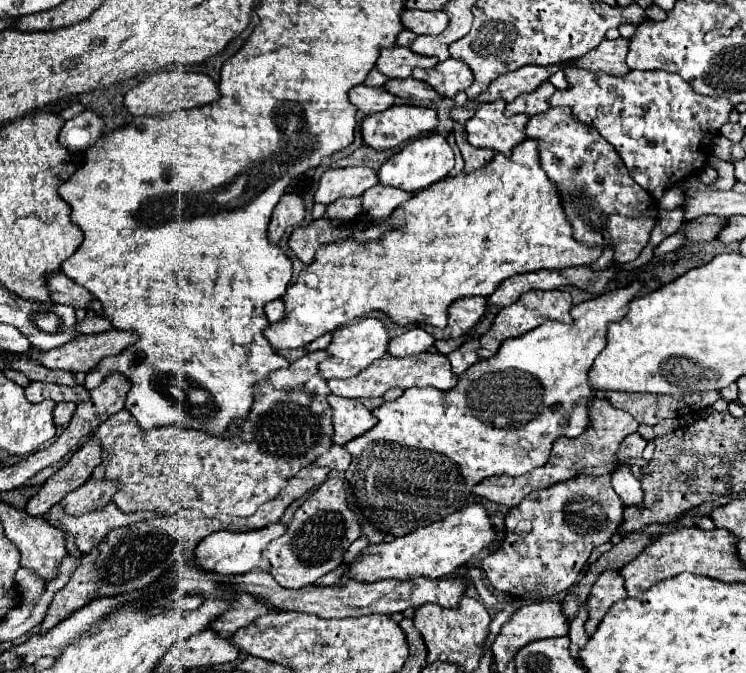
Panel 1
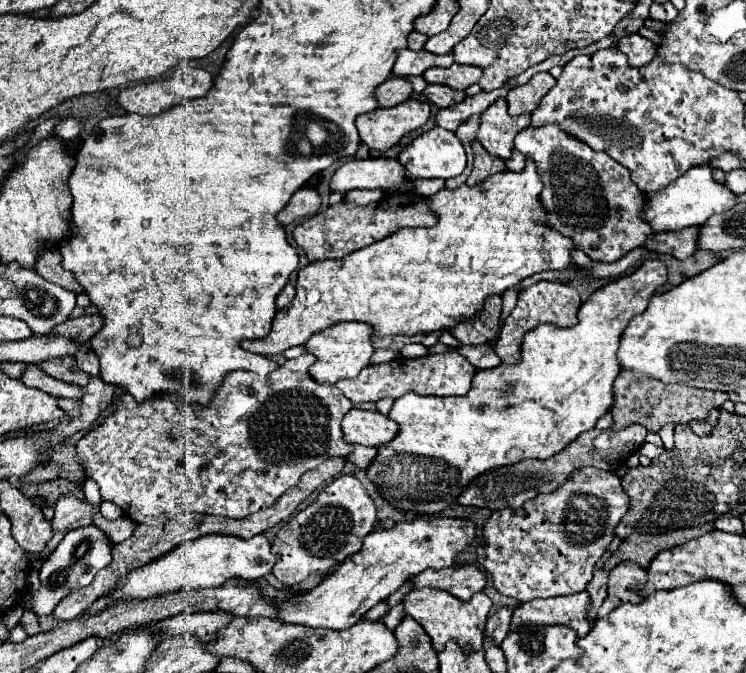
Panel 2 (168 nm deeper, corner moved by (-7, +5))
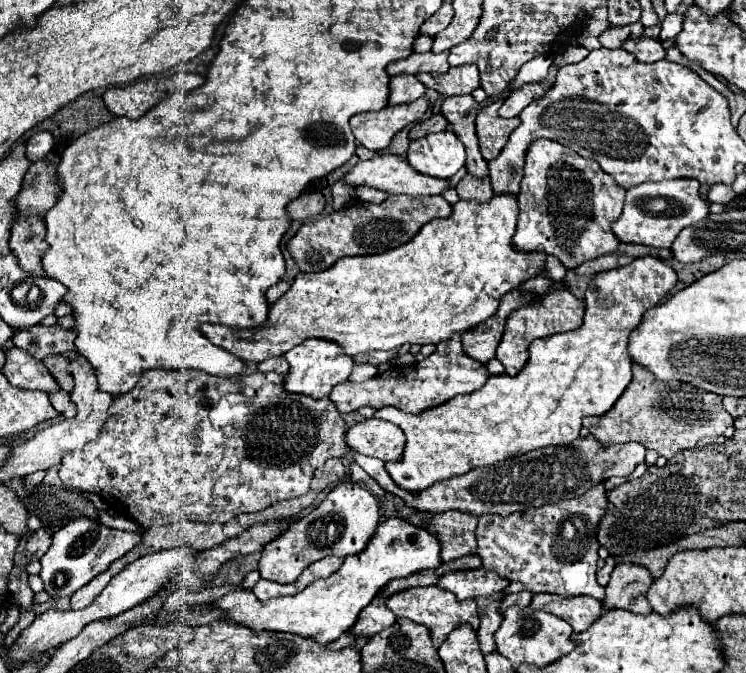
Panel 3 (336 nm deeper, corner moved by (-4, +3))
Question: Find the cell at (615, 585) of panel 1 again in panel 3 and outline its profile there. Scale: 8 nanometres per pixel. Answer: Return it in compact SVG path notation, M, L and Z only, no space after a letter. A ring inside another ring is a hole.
M616 564L606 586L604 610L630 610L636 614L652 612L646 592L652 584L652 576L644 566L638 564Z

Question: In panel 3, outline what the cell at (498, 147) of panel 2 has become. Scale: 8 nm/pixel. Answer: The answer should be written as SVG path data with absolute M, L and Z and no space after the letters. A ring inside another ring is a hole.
M494 102L478 112L476 118L476 132L478 132L478 142L480 142L480 152L486 160L494 160L500 150L504 148L510 132L518 128L520 118L500 118L498 116L500 104Z

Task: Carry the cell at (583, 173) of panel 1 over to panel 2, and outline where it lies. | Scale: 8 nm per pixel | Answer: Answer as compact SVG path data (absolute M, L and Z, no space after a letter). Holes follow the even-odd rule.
M549 124L541 128L525 128L515 136L515 148L531 158L539 170L543 192L539 194L539 200L543 208L547 210L547 216L539 222L551 226L559 234L571 238L575 242L575 248L583 250L591 260L597 262L615 262L633 248L641 246L653 232L647 222L639 218L645 194L631 182L629 170L625 170L619 162L613 162L605 152L595 152L587 144L579 142L577 138L565 134L559 130L559 126Z

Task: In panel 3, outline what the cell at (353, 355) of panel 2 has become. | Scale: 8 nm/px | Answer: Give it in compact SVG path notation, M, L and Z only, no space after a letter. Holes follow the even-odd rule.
M308 338L302 344L294 346L290 352L286 352L284 356L290 362L290 372L284 382L288 392L300 392L300 394L306 394L312 398L328 396L332 386L348 380L348 376L352 374L352 368L354 368L354 358L344 354L336 342L324 340L324 338Z

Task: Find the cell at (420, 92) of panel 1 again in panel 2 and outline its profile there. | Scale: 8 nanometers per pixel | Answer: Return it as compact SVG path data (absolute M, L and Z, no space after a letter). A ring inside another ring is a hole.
M429 84L423 94L427 96L429 102L437 104L439 108L449 108L449 106L453 106L457 102L463 102L463 98L467 96L465 92L453 90L449 86L439 86L439 84Z

